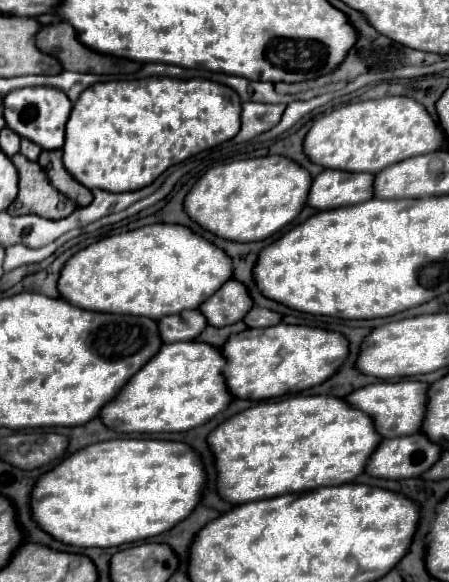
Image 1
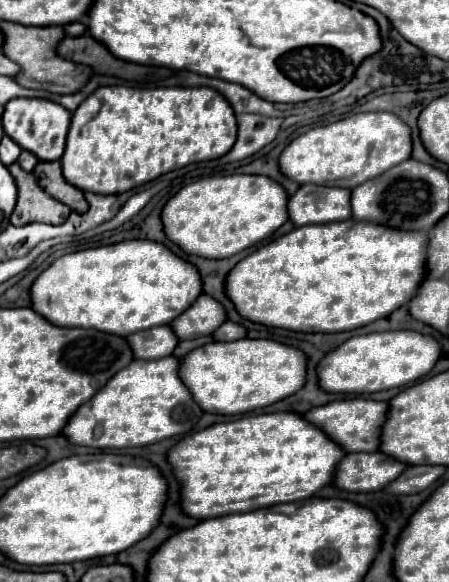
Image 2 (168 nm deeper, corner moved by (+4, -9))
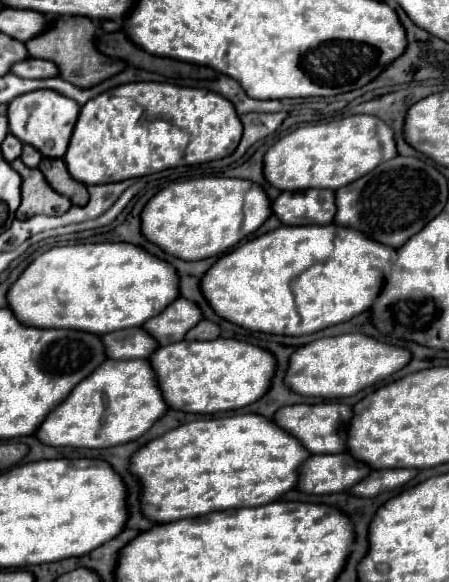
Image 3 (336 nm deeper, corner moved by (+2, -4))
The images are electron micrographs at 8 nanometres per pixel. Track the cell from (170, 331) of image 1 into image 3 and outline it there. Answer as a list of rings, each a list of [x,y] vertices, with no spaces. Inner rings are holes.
[[[143,327],[103,335],[103,341],[105,349],[109,349],[109,359],[147,359],[159,347],[155,337]]]

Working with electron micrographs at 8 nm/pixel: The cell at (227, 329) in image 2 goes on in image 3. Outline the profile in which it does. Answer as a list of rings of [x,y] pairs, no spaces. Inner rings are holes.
[[[201,321],[201,325],[193,327],[189,333],[187,333],[187,341],[193,341],[193,339],[217,339],[221,335],[221,329],[217,323],[213,321]]]

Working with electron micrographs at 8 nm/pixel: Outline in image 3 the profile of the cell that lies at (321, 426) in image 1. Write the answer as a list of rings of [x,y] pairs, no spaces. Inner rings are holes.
[[[231,415],[231,417],[215,417],[215,419],[199,419],[199,421],[191,421],[185,423],[173,431],[167,431],[163,437],[149,441],[145,447],[141,447],[133,459],[131,459],[131,471],[141,479],[143,485],[143,495],[141,495],[141,509],[145,513],[145,517],[159,521],[159,523],[171,523],[171,521],[179,521],[179,519],[189,519],[189,517],[201,517],[213,511],[225,511],[225,509],[237,509],[237,507],[259,507],[259,505],[267,505],[277,501],[279,497],[283,497],[285,493],[289,493],[291,489],[297,489],[299,485],[299,467],[311,457],[309,449],[291,433],[287,433],[285,429],[281,429],[273,419],[265,419],[263,415]]]

